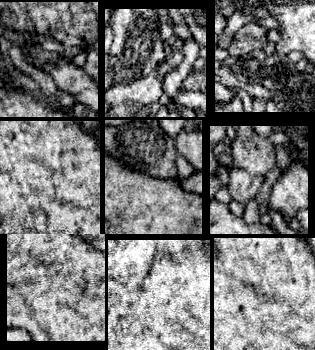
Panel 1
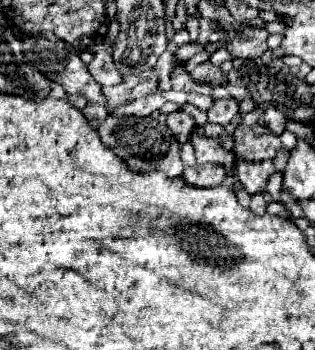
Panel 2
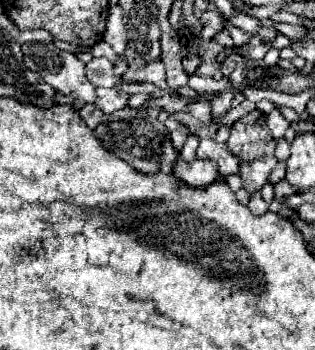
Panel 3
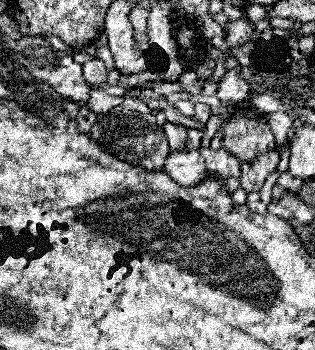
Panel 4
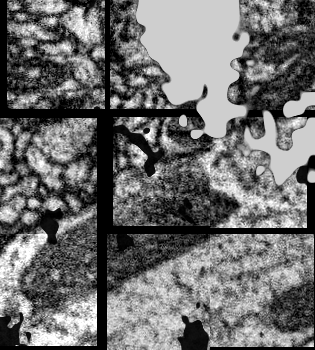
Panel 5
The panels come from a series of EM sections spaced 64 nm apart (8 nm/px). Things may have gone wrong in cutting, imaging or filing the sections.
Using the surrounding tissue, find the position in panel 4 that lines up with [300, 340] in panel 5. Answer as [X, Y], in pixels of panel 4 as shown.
[12, 343]

